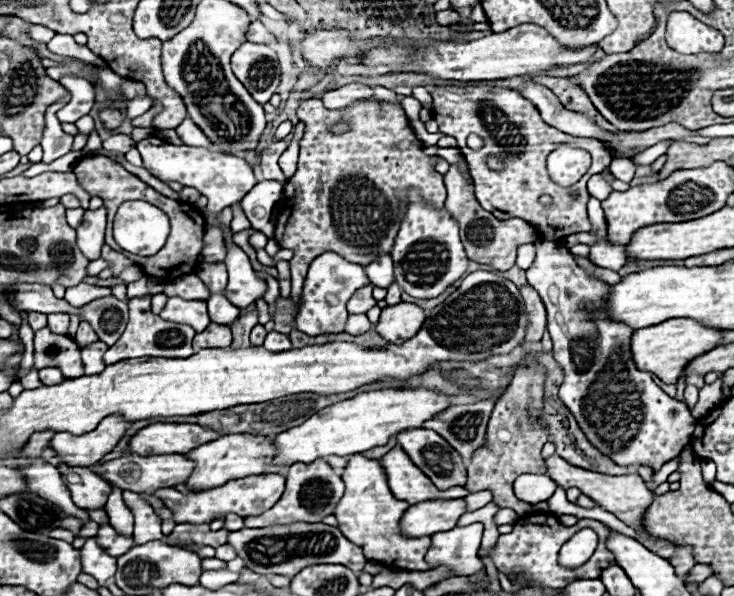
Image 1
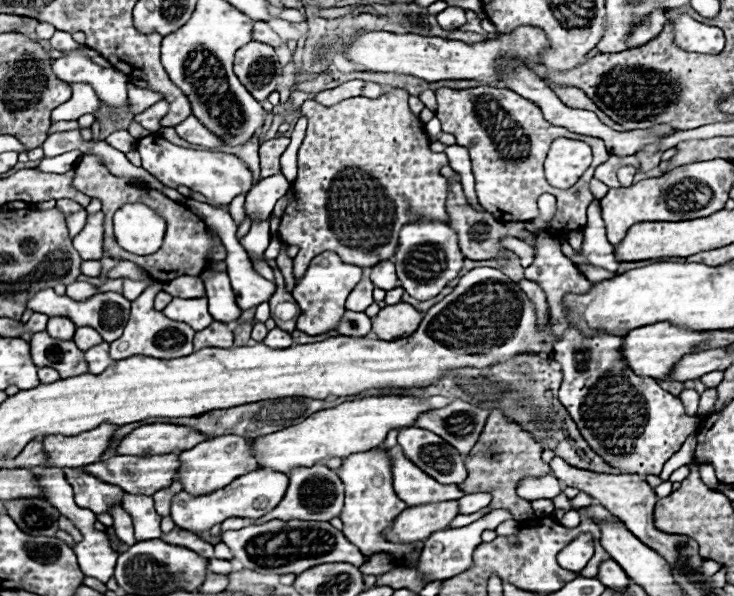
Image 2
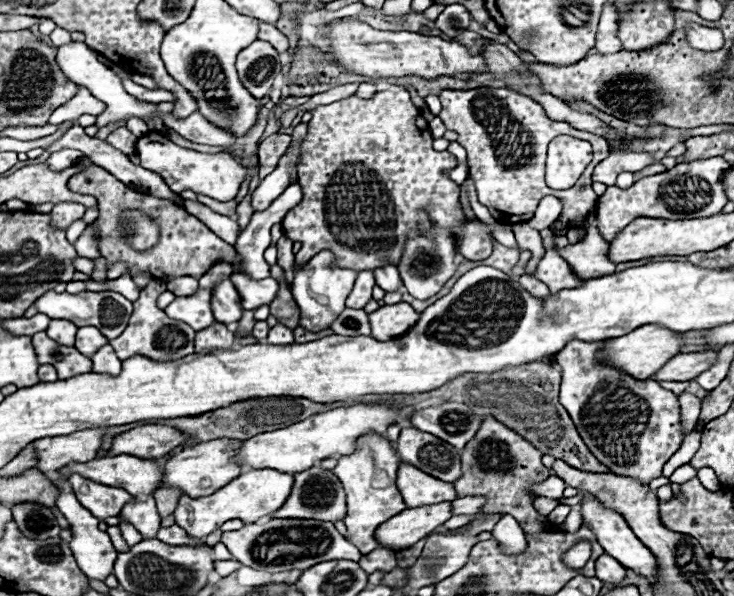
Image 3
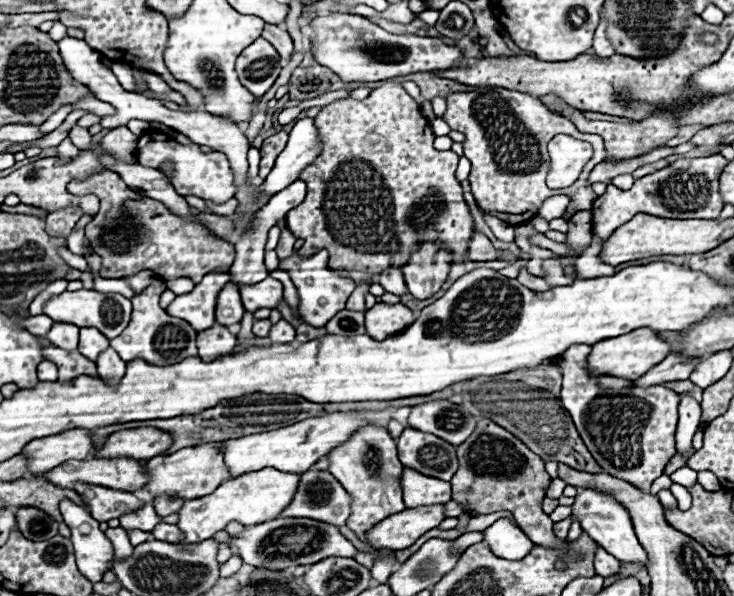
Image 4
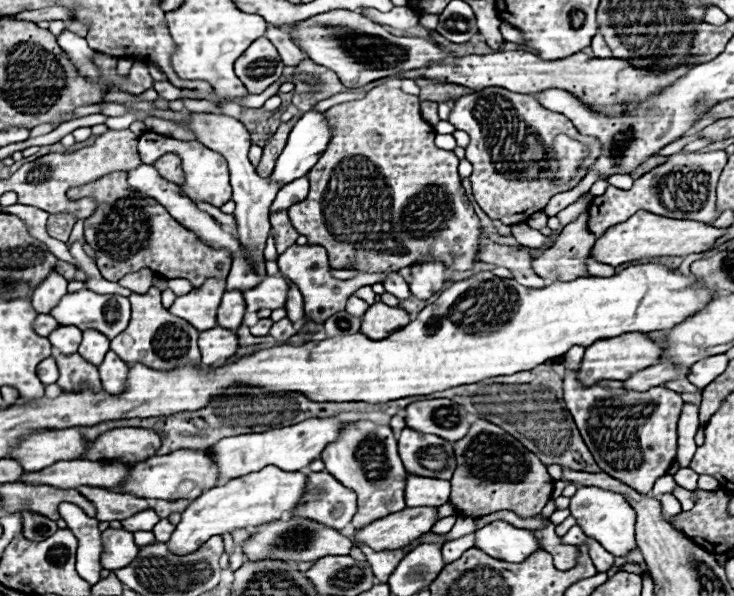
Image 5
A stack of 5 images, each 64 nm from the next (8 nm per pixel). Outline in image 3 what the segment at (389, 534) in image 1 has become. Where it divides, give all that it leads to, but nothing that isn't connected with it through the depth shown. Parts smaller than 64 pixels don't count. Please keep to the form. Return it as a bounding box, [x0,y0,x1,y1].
[332,434,406,554]

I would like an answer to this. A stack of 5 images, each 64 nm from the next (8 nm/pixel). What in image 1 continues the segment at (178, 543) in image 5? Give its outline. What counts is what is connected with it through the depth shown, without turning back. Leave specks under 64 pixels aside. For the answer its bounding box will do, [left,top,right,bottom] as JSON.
[154,474,284,524]

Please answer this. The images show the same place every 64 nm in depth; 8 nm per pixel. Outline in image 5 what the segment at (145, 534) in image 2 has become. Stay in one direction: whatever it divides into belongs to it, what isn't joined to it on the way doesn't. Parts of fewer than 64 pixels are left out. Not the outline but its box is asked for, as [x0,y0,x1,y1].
[122,508,160,532]

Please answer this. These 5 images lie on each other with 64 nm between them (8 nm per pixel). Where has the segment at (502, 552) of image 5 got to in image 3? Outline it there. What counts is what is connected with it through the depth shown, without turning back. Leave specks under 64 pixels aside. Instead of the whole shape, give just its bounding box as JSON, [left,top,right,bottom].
[492,516,526,556]

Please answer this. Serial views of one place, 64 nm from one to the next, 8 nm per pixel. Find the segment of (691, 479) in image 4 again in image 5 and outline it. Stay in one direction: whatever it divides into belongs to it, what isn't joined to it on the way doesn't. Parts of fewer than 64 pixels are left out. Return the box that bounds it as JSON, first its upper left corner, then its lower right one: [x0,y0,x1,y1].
[673,468,699,491]

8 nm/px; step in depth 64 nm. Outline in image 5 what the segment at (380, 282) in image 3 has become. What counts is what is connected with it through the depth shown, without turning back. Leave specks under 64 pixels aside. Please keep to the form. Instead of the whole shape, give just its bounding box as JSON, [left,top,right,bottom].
[382,272,410,300]

